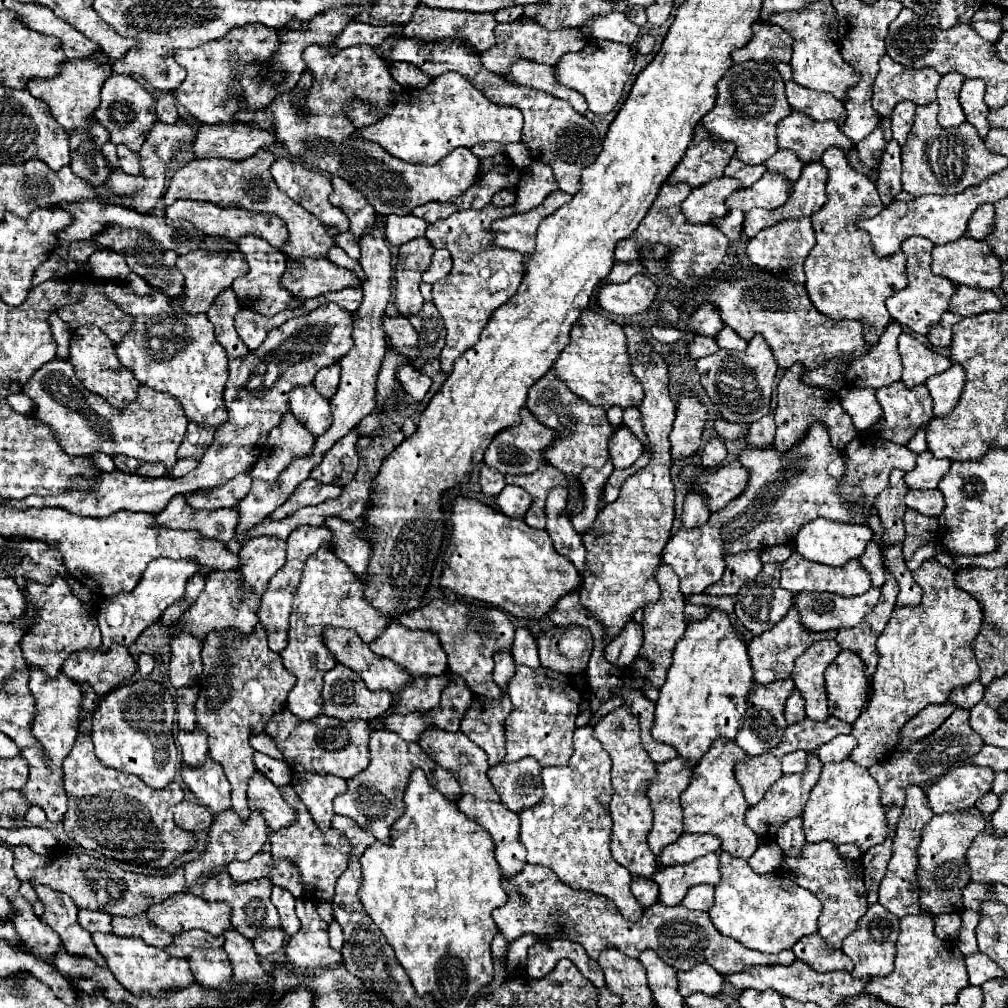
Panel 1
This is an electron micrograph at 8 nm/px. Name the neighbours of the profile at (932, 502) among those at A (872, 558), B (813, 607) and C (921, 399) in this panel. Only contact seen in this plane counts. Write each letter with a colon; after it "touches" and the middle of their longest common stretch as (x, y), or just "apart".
A: apart
B: apart
C: apart

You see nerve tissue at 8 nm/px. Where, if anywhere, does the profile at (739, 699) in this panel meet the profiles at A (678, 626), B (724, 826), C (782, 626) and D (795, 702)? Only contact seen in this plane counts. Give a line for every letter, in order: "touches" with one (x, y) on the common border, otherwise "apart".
A: touches (672, 654)
B: touches (711, 743)
C: touches (750, 661)
D: apart

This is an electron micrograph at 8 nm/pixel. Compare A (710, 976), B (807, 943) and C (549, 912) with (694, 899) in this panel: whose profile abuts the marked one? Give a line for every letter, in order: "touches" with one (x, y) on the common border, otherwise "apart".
A: apart
B: apart
C: touches (693, 909)

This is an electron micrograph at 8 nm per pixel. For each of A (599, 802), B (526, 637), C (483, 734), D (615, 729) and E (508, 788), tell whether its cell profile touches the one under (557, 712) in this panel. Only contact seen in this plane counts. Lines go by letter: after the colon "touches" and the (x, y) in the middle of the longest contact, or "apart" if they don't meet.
A: touches (570, 756)
B: touches (528, 665)
C: touches (505, 725)
D: apart
E: touches (525, 757)

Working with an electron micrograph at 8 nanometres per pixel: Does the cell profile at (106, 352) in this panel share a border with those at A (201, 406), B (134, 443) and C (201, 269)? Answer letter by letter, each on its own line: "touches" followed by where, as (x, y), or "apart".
A: touches (126, 366)
B: touches (98, 393)
C: apart

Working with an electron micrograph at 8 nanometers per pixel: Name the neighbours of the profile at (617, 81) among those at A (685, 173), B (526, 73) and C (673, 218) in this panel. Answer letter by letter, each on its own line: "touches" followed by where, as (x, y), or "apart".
A: apart
B: touches (569, 87)
C: apart

